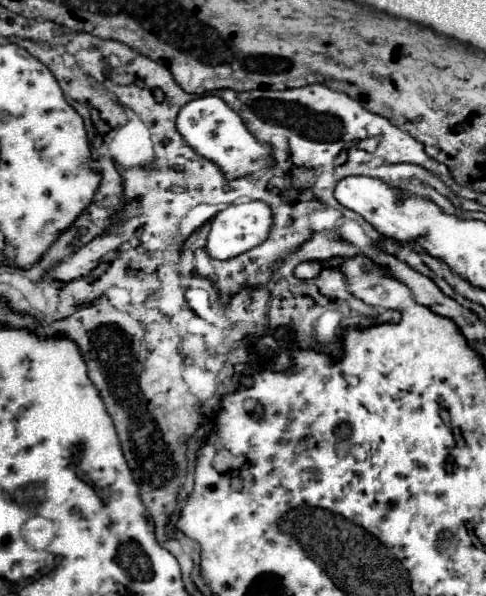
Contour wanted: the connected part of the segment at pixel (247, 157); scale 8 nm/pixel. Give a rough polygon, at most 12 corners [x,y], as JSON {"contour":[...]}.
{"contour":[[215,95],[189,101],[177,131],[227,179],[273,164],[271,148]]}

